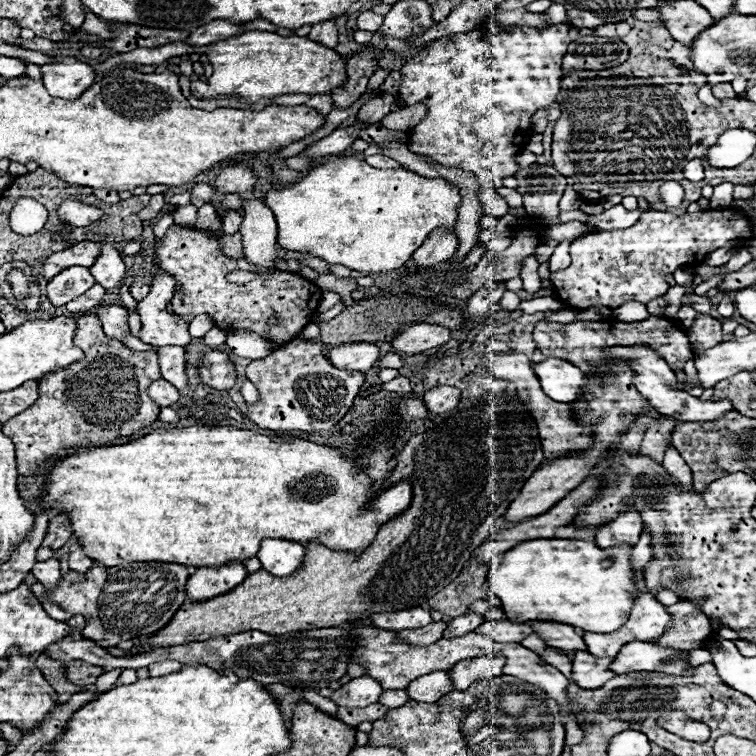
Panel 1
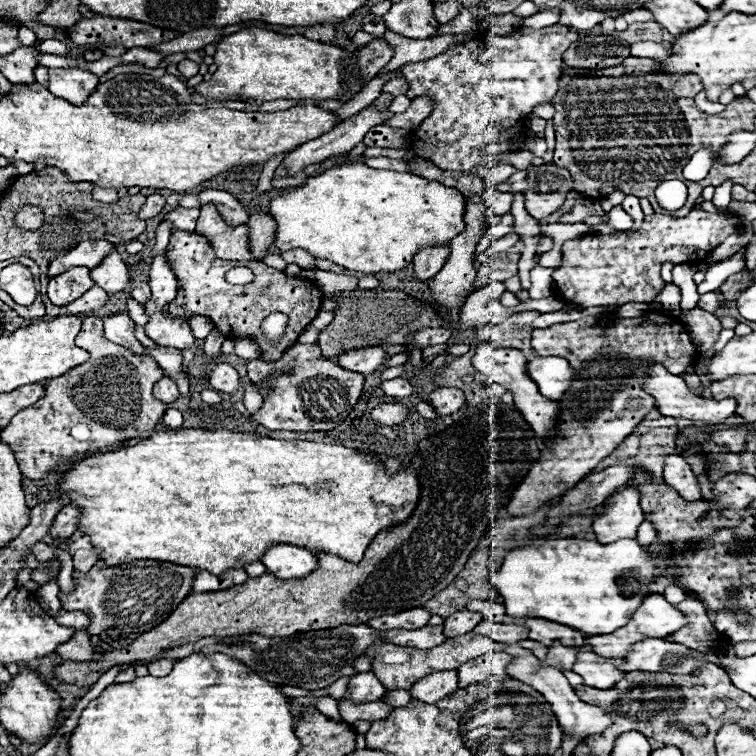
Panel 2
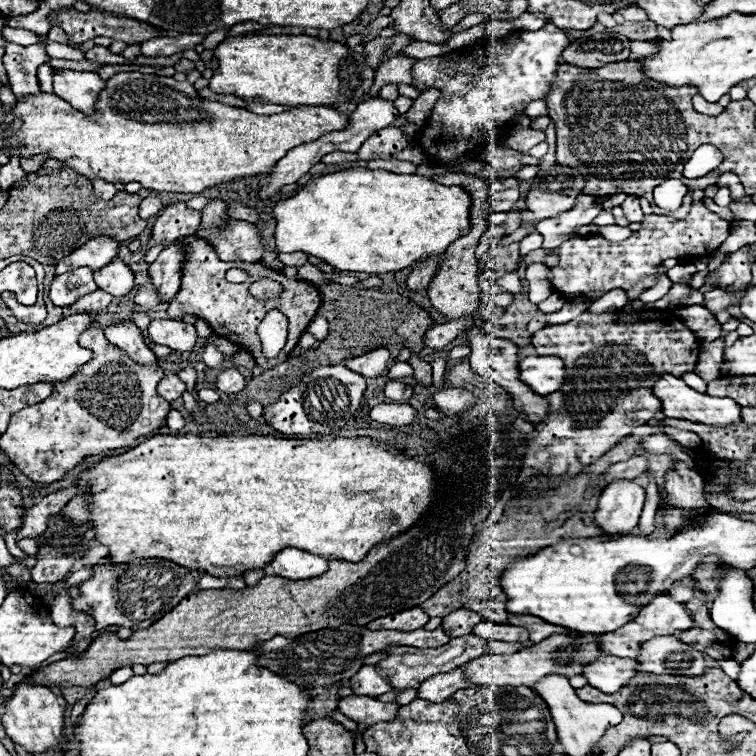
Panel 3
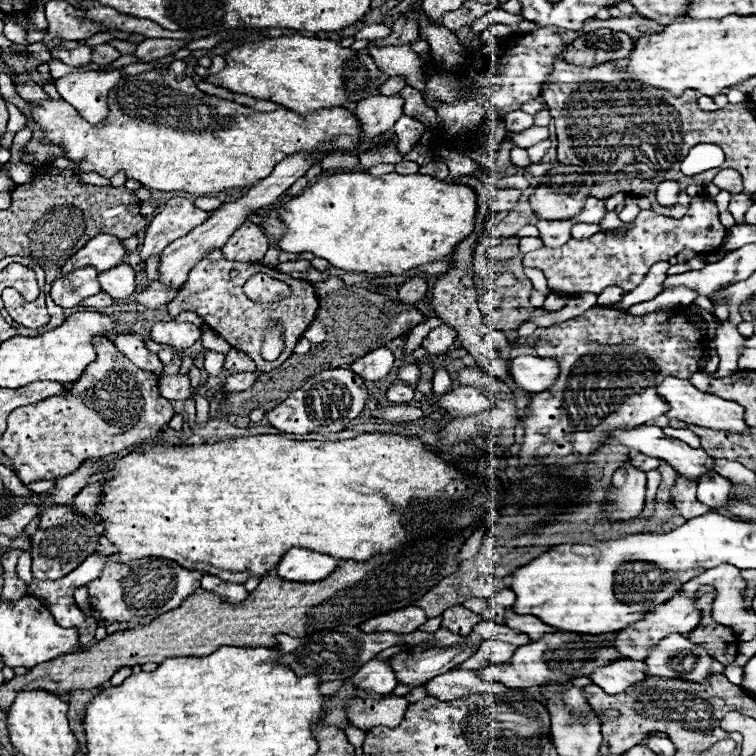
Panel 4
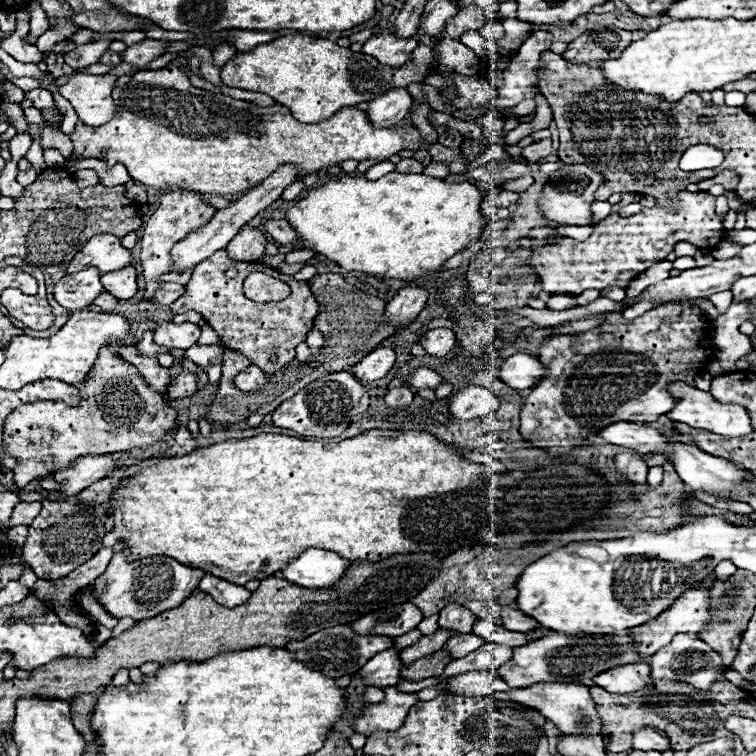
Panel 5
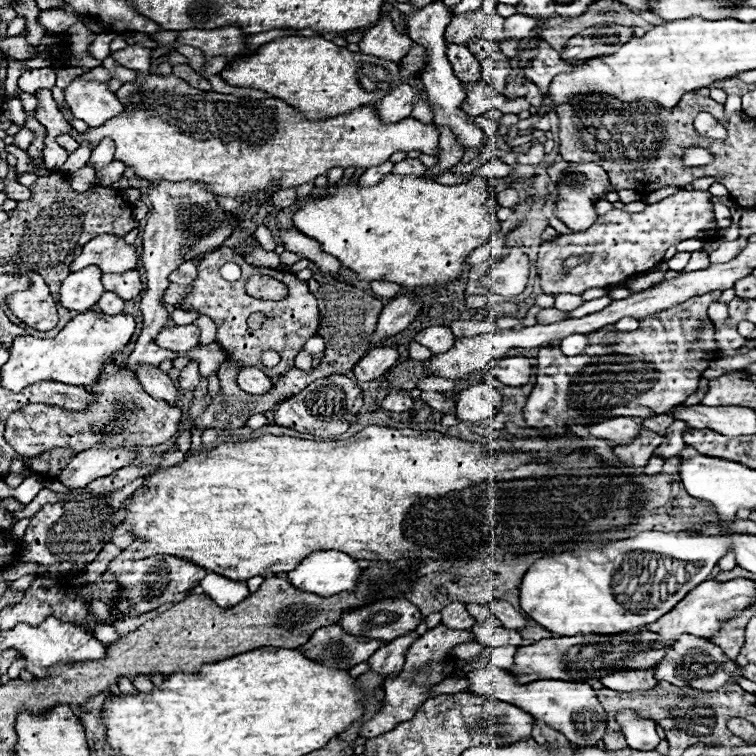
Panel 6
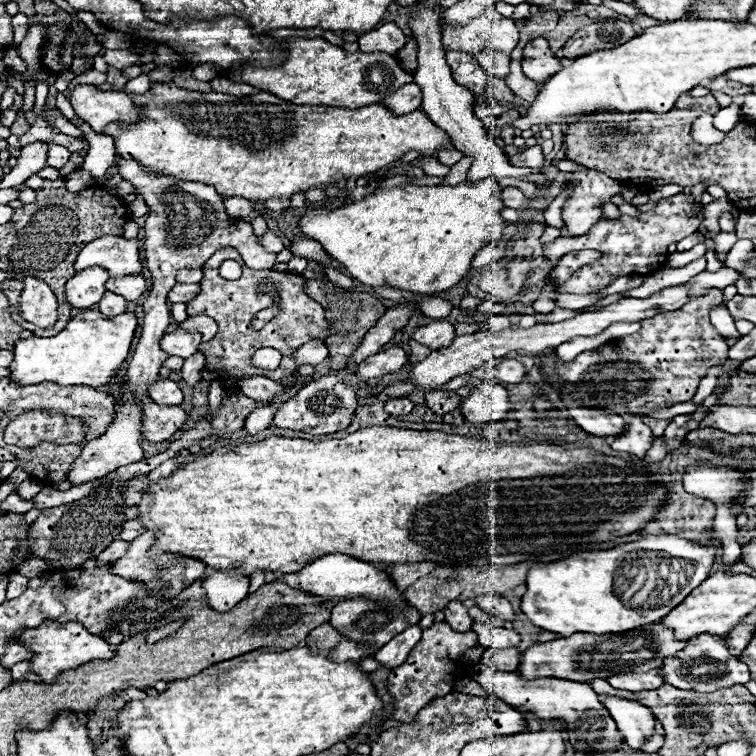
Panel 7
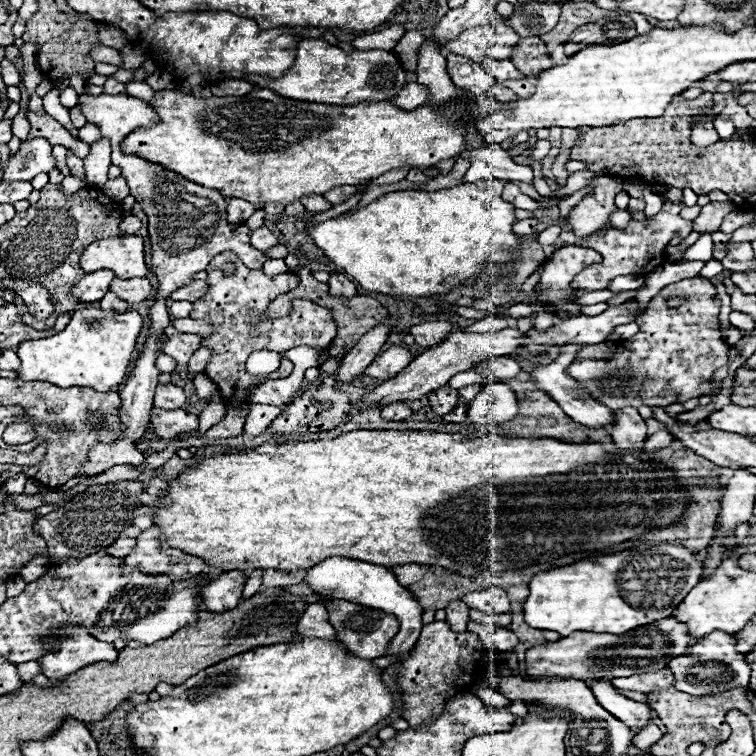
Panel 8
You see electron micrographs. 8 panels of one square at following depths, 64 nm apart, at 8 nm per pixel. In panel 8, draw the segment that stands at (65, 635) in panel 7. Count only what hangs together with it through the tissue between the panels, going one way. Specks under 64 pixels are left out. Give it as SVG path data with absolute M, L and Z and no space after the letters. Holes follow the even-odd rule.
M82 626L68 628L68 636L60 644L68 646L60 646L56 652L50 652L40 658L42 674L52 684L60 684L66 676L88 664L116 662L118 658L118 652L110 642L102 642L90 636Z

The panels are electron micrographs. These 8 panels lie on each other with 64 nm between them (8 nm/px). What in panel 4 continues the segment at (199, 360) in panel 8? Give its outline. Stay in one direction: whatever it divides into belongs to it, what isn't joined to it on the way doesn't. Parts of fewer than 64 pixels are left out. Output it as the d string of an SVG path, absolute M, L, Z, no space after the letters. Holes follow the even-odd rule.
M164 376L158 384L160 388L160 394L166 398L166 400L186 400L192 396L192 384L190 384L190 378L188 376Z

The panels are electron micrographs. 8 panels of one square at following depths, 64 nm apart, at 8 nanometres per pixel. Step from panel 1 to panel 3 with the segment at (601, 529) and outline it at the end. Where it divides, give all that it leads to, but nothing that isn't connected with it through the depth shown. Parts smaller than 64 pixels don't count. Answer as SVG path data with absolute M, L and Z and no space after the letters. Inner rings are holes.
M638 478L614 480L600 496L596 510L596 524L608 536L626 536L638 526L644 506L644 486Z

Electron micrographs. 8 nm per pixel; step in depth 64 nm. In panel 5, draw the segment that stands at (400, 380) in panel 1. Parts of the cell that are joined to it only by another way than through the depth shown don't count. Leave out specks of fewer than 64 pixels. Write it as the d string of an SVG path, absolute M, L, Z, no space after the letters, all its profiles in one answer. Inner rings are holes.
M400 386L400 388L392 388L386 392L384 396L384 402L388 408L394 408L394 410L404 410L412 404L412 398L414 398L414 392L412 388L406 388L406 386Z

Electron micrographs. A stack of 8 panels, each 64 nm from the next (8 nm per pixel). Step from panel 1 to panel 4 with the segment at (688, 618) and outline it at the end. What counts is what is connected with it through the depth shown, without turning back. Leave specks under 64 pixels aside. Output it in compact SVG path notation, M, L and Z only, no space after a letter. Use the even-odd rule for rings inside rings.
M716 591L702 594L698 600L698 608L702 610L702 620L696 630L688 634L688 638L696 644L704 644L708 654L714 656L724 666L732 664L738 654L738 634L730 626L722 626L712 618L712 604L714 604Z

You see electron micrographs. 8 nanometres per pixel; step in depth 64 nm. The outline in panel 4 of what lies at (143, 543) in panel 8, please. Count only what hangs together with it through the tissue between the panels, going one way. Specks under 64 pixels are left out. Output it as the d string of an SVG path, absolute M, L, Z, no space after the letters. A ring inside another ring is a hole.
M140 558L130 562L108 560L100 578L88 584L90 604L100 612L106 622L128 622L128 626L148 624L160 614L178 608L184 598L200 588L200 578L204 574L198 570L186 570L168 558Z

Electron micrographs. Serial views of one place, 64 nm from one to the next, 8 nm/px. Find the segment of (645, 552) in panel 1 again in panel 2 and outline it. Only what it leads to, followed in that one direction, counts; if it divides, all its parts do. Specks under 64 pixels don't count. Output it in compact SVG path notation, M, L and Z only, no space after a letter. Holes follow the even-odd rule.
M646 518L642 524L640 524L640 528L638 528L638 536L636 536L638 540L640 540L640 544L644 546L650 546L654 540L656 540L656 530L654 530L654 524Z

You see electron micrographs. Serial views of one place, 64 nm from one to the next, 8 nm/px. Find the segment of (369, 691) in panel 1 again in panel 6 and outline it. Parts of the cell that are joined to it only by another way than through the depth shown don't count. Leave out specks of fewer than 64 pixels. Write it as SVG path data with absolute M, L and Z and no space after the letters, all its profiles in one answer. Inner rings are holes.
M408 632L405 635L397 637L388 642L384 648L380 648L378 652L372 654L372 658L368 660L370 662L370 668L372 672L378 672L382 676L394 676L402 670L404 666L404 656L406 656L406 650L412 646L412 642L416 642L420 636L416 632Z

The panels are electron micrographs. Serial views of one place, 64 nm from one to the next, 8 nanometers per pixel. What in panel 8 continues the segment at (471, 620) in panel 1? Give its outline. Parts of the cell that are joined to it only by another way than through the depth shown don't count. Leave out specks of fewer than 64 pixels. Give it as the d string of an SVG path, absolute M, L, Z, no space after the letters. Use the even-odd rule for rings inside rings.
M462 600L450 602L450 604L446 606L446 622L450 624L452 630L456 630L456 632L466 632L466 626L468 626L468 622L470 622L468 612L470 612L470 608L468 608Z

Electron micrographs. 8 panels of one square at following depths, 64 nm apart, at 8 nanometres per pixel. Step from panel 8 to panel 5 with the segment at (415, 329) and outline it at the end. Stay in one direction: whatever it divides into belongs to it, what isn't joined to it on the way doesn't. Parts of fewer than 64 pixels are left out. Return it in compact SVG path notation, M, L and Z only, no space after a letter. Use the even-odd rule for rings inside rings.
M434 328L420 336L420 344L432 356L446 356L454 350L454 332L450 328Z

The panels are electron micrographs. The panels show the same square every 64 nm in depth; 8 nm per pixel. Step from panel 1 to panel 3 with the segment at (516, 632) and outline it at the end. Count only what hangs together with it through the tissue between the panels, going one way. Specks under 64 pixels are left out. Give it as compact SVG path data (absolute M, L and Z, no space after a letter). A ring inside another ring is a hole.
M482 620L480 624L476 624L472 634L484 640L504 640L504 642L526 642L528 640L528 632L524 628L512 628L508 624L496 624L490 620Z

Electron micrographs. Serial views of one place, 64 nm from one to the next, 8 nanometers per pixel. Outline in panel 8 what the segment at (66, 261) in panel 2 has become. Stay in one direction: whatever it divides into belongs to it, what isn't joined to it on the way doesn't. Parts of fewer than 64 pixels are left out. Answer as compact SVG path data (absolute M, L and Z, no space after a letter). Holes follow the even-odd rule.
M140 236L96 240L84 250L80 266L86 272L110 268L120 278L146 278L148 268L144 262L144 240Z

